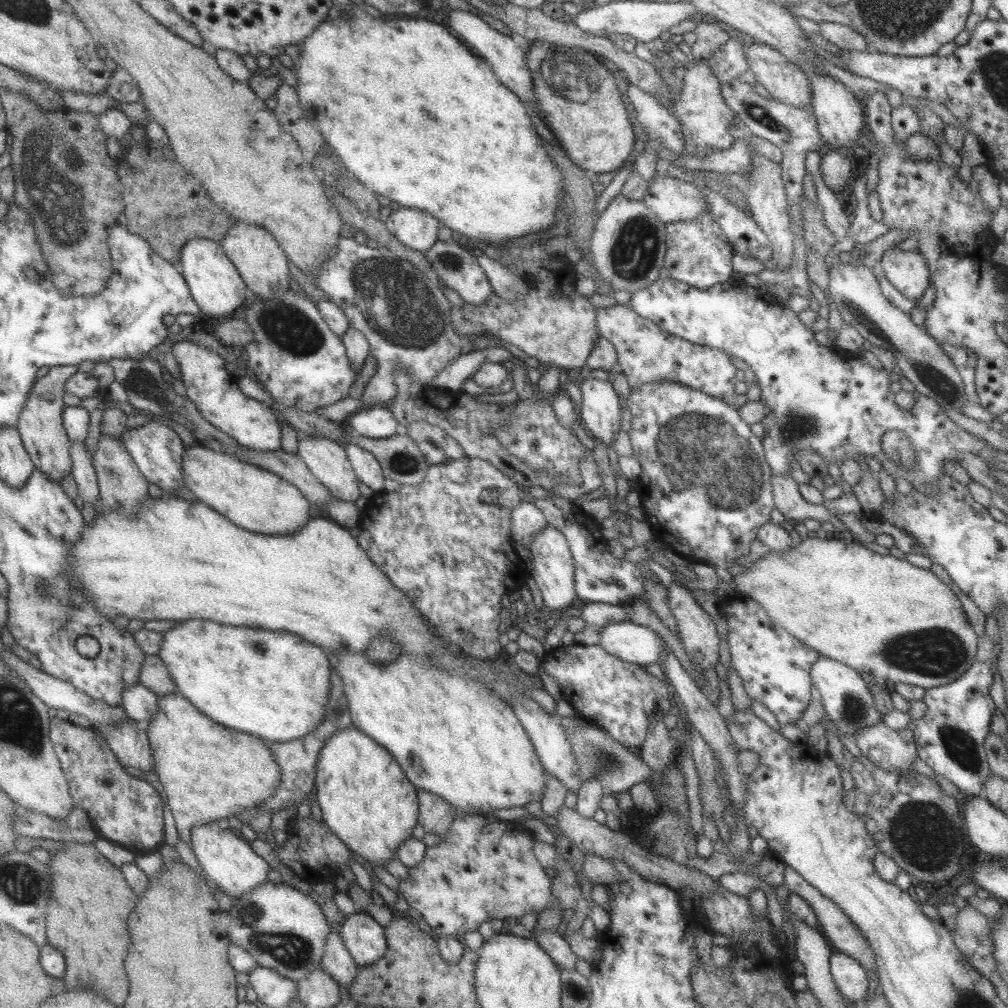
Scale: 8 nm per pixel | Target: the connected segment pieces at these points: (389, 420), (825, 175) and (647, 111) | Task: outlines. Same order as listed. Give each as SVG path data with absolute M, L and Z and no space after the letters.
M384 404L358 410L349 418L351 431L366 438L389 438L401 432L397 420Z
M830 150L819 161L819 172L825 186L833 192L841 192L851 174L851 156Z
M630 83L628 85L627 98L649 139L659 141L662 148L671 150L676 155L683 155L683 135L677 119L663 108L656 97Z

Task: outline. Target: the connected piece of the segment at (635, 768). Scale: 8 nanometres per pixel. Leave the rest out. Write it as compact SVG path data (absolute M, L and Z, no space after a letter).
M584 719L581 721L584 722L584 727L581 727L580 731L573 731L567 738L578 766L578 777L582 782L591 777L597 778L607 793L615 794L628 791L633 784L645 782L651 778L652 770L639 756L633 755L628 747L623 746L609 735L605 735L599 726L588 723Z

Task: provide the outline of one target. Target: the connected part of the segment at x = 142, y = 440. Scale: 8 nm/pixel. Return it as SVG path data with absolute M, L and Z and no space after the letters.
M150 417L147 424L123 432L119 436L119 441L121 441L121 445L132 456L139 473L147 480L147 483L155 484L157 488L160 488L163 496L171 497L175 490L183 488L181 458L184 453L184 447L179 436L173 430L166 427L165 424L161 424L155 418Z

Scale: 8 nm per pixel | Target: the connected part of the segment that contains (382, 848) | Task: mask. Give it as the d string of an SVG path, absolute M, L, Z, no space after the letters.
M348 726L334 732L322 745L315 765L314 784L316 799L320 806L322 821L329 830L350 850L371 864L383 867L386 862L396 859L396 850L400 844L411 837L413 826L418 823L417 789L407 780L397 761L382 746L376 744Z

